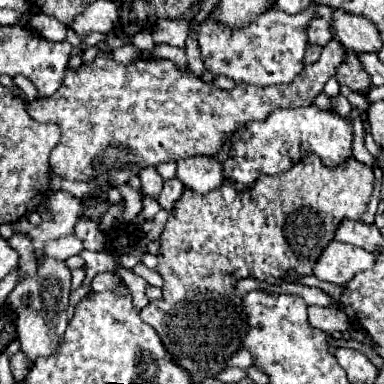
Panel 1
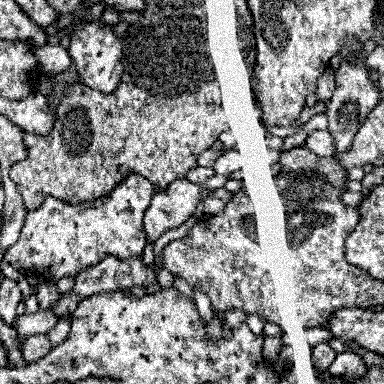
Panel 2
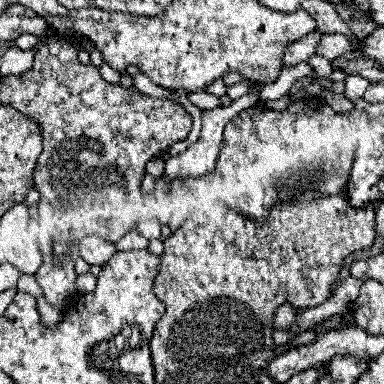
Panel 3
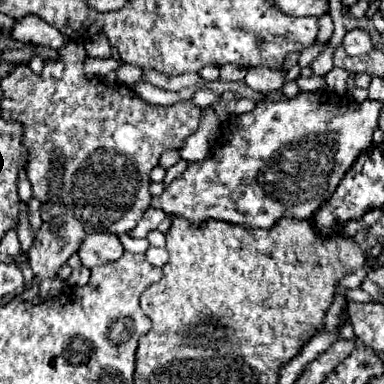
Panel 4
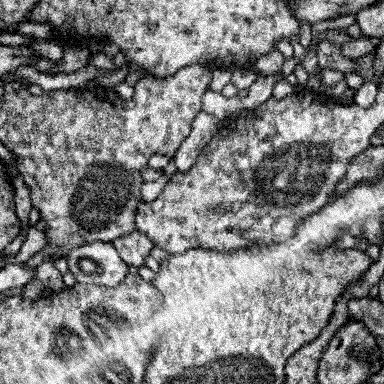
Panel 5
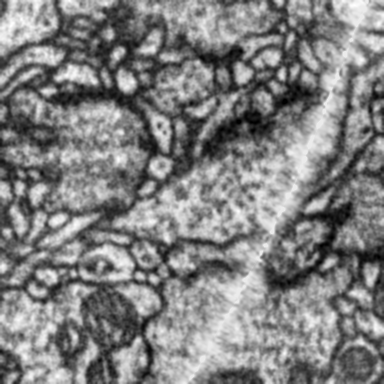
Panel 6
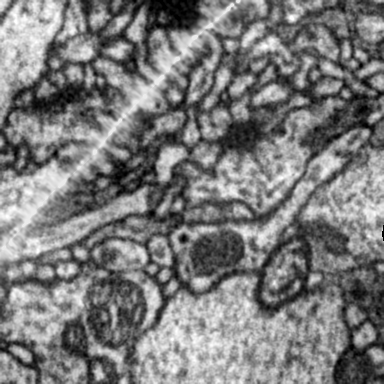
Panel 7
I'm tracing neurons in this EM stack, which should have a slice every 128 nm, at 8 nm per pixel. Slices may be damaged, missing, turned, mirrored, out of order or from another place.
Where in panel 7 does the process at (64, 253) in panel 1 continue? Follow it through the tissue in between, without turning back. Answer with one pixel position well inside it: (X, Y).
(113, 255)

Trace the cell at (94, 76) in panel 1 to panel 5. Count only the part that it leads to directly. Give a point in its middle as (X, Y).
(79, 152)

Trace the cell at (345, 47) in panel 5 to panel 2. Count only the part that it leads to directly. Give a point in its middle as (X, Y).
(36, 347)

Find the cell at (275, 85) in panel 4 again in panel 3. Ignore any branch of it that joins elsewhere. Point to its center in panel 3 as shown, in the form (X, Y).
(199, 159)

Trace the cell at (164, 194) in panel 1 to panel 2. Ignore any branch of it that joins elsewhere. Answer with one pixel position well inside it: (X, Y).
(198, 174)

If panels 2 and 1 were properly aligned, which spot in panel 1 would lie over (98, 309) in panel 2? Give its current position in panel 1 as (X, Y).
(271, 71)

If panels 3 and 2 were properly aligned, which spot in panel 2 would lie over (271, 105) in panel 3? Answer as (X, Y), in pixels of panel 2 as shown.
(94, 273)

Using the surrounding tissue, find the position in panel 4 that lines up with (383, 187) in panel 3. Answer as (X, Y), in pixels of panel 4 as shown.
(373, 189)

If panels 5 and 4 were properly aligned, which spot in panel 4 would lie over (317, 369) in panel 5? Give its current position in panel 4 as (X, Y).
(317, 382)

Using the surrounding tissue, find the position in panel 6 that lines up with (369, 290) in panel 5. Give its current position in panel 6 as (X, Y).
(363, 294)

